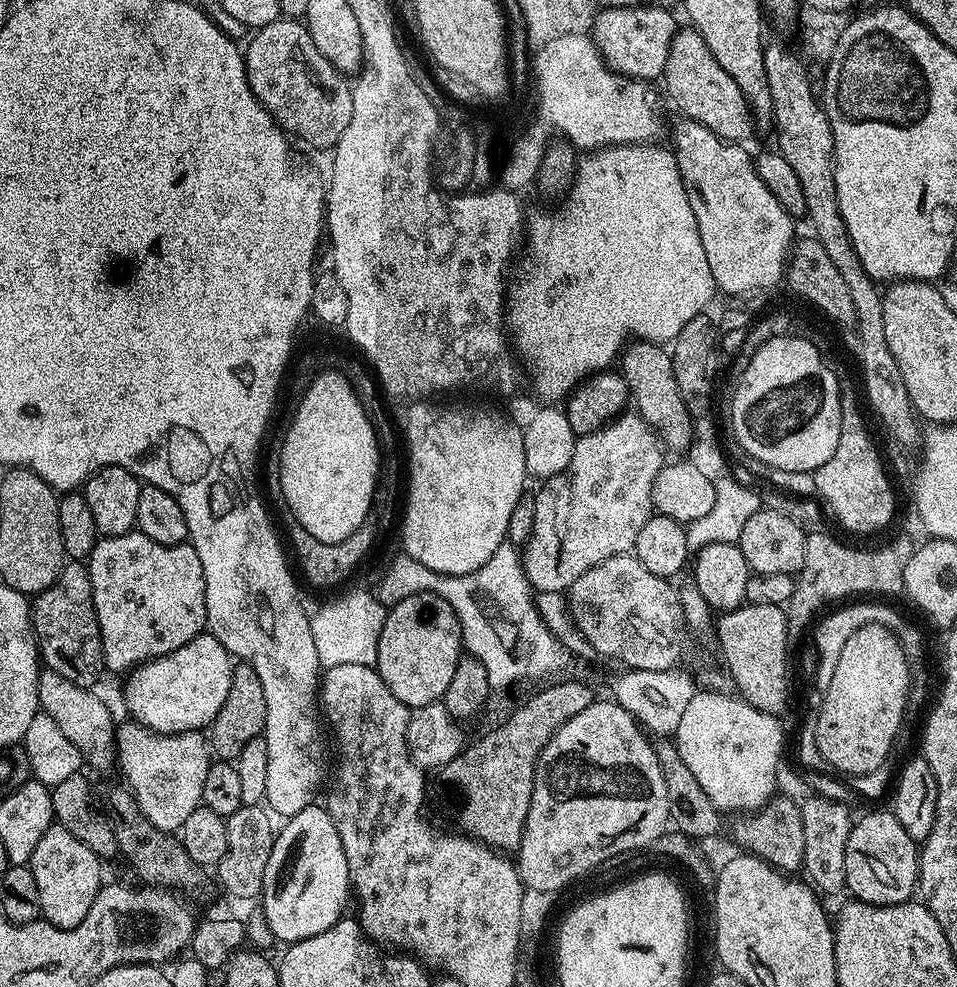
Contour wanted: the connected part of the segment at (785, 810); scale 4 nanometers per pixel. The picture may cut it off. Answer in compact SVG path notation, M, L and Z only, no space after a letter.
M777 794L755 812L737 815L733 820L736 821L732 824L730 836L737 849L754 855L759 860L765 860L785 874L796 874L803 869L806 841L802 839L802 814L797 801Z

